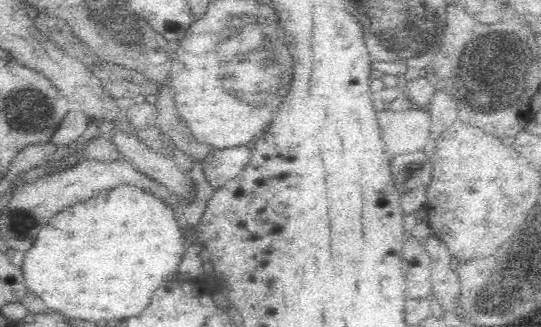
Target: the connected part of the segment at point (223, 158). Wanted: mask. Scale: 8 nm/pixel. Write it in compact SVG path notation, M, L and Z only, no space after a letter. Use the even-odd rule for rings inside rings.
M248 146L217 148L202 162L202 170L206 180L215 188L219 189L225 182L238 176L244 164L248 162L250 151Z

